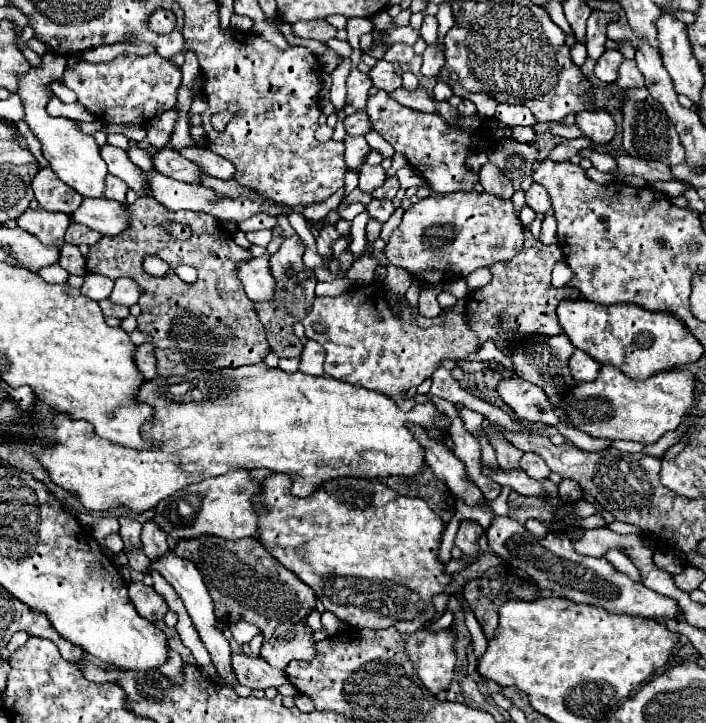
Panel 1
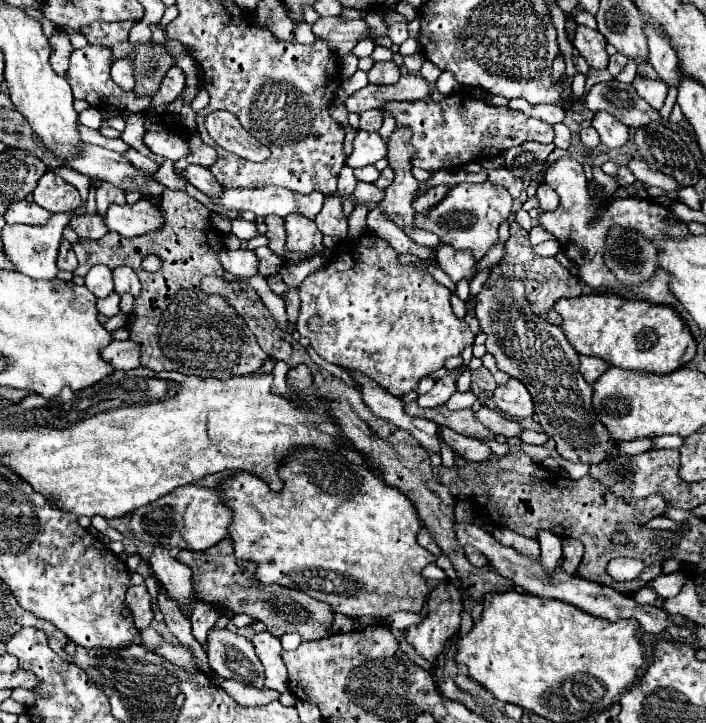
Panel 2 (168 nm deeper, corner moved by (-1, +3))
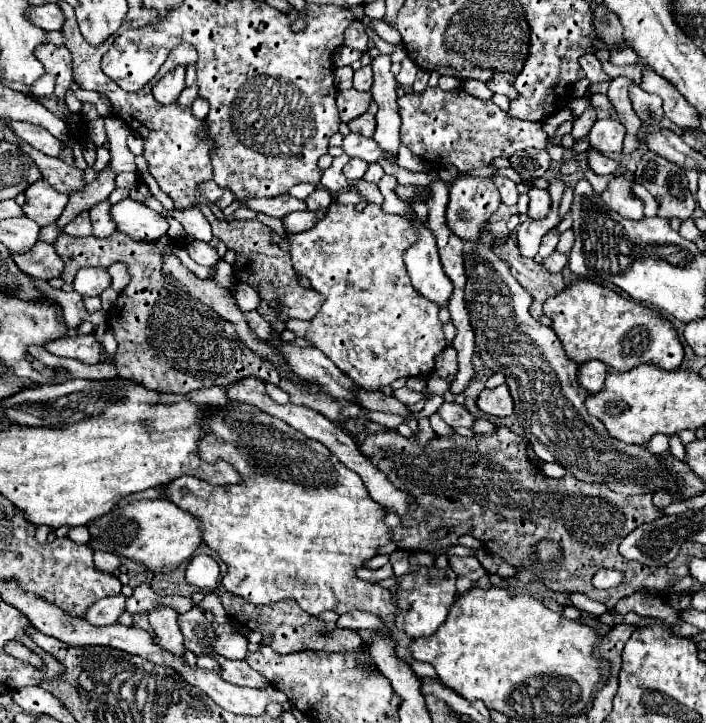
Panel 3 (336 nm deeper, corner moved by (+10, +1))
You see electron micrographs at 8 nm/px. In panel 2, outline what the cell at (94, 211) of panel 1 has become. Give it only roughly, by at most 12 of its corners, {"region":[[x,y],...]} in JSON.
{"region":[[156,204],[112,206],[108,230],[134,238],[160,230],[164,216]]}

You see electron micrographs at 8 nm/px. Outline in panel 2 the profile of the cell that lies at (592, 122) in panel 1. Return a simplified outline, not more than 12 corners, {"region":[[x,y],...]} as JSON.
{"region":[[598,112],[592,126],[600,142],[620,148],[628,142],[628,126],[608,112]]}

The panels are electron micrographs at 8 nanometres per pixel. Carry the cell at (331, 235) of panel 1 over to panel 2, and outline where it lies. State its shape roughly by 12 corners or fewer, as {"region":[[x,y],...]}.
{"region":[[326,196],[316,216],[322,234],[346,238],[340,196]]}

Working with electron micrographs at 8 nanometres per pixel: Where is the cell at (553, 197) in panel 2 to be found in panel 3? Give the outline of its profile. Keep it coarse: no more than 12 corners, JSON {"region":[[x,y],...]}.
{"region":[[529,188],[529,218],[545,218],[551,206],[547,190]]}

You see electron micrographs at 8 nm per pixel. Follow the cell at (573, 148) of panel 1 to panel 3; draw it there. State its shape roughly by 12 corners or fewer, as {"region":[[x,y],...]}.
{"region":[[587,110],[573,122],[575,140],[585,138],[591,130],[597,112]]}

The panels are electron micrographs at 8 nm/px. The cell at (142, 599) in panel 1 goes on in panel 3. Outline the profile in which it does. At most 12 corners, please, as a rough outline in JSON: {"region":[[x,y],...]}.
{"region":[[123,594],[101,598],[85,614],[95,626],[115,624],[125,612]]}

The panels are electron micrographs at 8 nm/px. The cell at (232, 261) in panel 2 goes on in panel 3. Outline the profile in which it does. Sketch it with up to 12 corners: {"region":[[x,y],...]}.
{"region":[[193,240],[187,252],[201,266],[221,260],[211,244]]}

